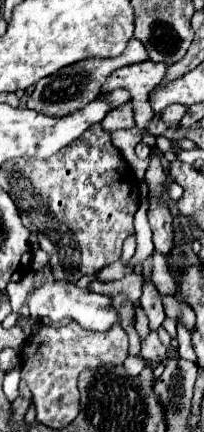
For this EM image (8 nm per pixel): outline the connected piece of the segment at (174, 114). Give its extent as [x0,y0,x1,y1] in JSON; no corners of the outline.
[160,104,188,128]

